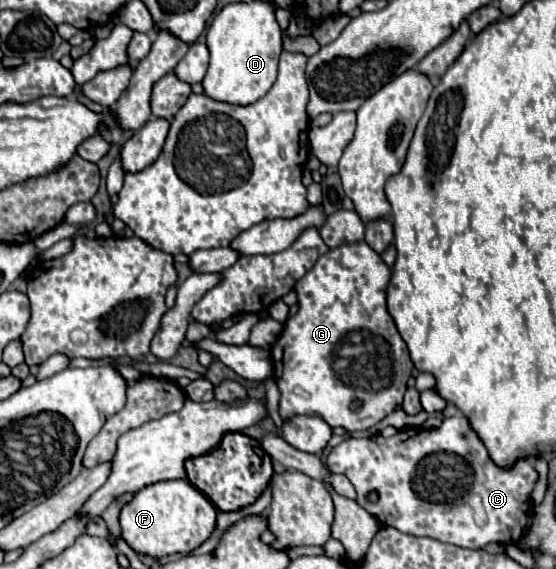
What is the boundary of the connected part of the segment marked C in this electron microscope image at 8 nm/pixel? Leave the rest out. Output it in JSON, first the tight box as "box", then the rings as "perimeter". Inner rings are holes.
{"box":[328,417,538,549],"perimeter":[[[446,417],[438,429],[400,429],[394,437],[388,439],[382,435],[374,435],[370,439],[348,437],[328,455],[328,469],[350,479],[358,493],[358,505],[362,505],[380,523],[406,535],[430,537],[468,549],[480,549],[488,543],[516,543],[528,527],[532,509],[530,493],[538,483],[538,471],[524,457],[516,459],[512,467],[496,465],[488,457],[486,445],[480,441],[472,425],[468,425],[466,417]],[[370,493],[378,495],[376,503],[368,501]]]}

